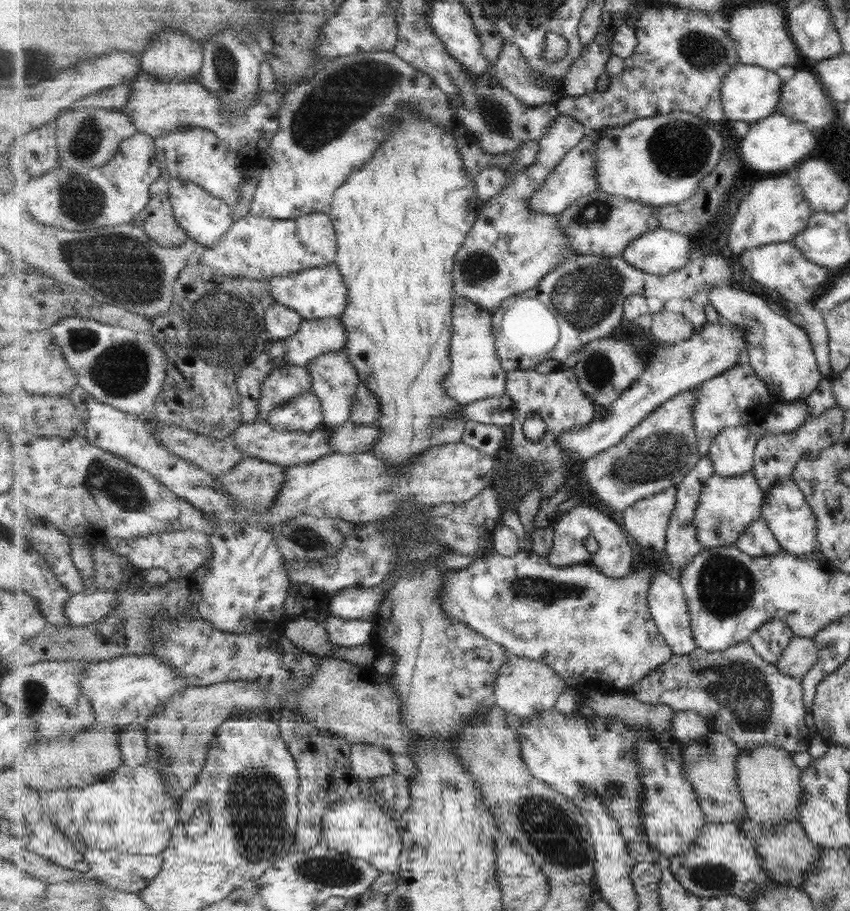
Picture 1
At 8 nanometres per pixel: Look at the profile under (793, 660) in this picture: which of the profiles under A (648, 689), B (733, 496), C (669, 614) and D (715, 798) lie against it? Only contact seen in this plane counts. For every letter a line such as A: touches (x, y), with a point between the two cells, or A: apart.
A: touches (787, 673)
B: apart
C: apart
D: apart

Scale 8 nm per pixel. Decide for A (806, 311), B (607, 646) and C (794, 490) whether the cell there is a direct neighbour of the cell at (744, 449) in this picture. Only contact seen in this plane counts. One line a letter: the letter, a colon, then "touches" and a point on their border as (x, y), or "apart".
A: apart
B: apart
C: apart

